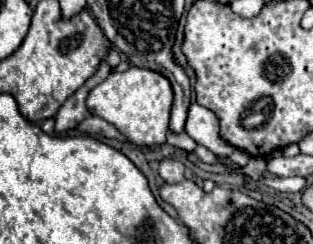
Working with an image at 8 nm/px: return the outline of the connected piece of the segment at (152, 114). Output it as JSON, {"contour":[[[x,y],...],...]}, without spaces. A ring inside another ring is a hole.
{"contour":[[[129,67],[123,73],[111,73],[103,83],[91,89],[85,103],[91,115],[97,115],[107,123],[115,125],[117,131],[123,137],[127,137],[133,145],[149,147],[165,143],[171,101],[173,101],[171,83],[161,73],[141,67]]]}

